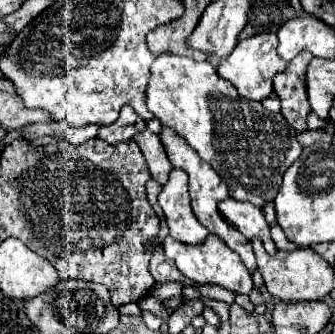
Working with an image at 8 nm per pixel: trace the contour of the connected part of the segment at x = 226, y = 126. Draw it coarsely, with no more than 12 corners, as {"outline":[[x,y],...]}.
{"outline":[[160,55],[148,109],[264,207],[300,157],[280,113]]}

